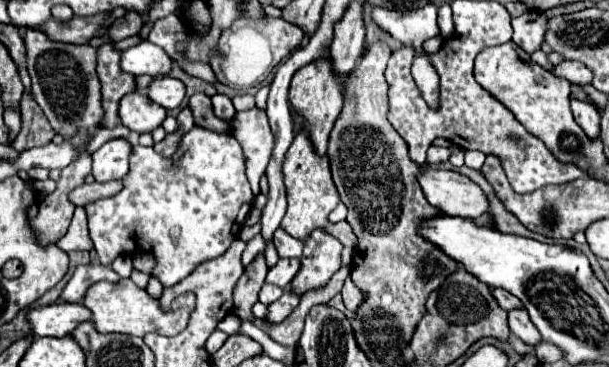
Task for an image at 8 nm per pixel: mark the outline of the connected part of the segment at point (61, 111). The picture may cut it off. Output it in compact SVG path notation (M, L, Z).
M26 28L22 34L26 46L26 66L32 78L32 98L42 106L50 126L70 138L78 128L94 128L102 120L100 80L96 76L96 48L90 44L54 42L44 32Z

